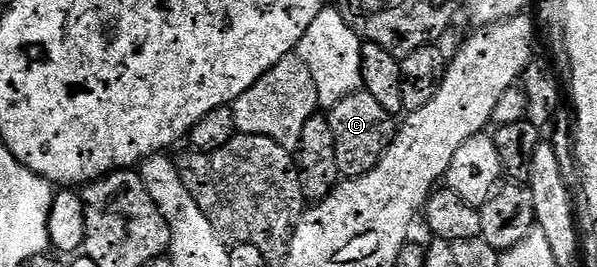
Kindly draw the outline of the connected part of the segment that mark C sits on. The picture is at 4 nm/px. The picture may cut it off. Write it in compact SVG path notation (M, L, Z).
M365 91L340 99L340 103L336 103L328 110L328 118L335 140L336 163L339 164L339 171L343 178L359 177L372 171L372 167L380 163L380 159L394 141L395 114L384 111L379 101L372 99L372 95Z

